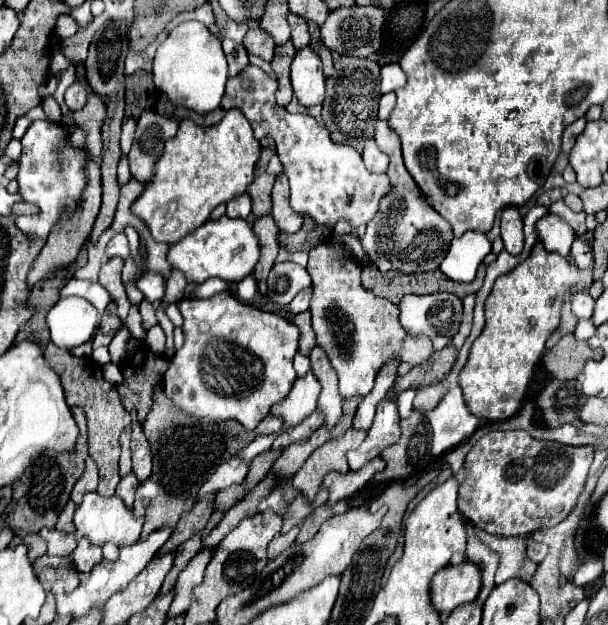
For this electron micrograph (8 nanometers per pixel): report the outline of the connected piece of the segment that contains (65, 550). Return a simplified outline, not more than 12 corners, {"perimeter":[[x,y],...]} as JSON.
{"perimeter":[[41,529],[49,555],[67,557],[77,547],[73,533]]}

